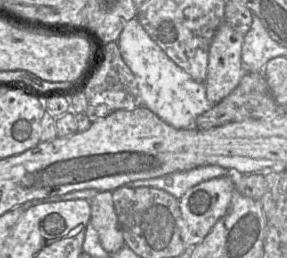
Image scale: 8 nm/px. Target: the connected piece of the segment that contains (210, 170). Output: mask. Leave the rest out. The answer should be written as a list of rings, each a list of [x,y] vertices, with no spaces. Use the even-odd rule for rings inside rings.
[[[204,165],[186,171],[178,171],[163,176],[135,180],[125,186],[130,188],[152,187],[164,190],[180,198],[188,189],[195,185],[217,177],[225,176],[229,170],[218,165]]]

